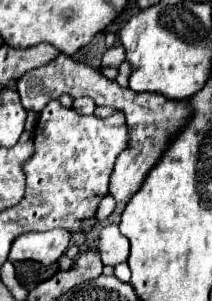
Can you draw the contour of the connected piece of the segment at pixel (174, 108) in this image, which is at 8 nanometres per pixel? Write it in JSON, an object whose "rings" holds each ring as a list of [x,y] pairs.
{"rings":[[[57,55],[47,65],[27,71],[17,81],[17,93],[21,95],[23,107],[33,111],[41,111],[49,99],[57,99],[61,93],[69,93],[71,97],[93,97],[97,105],[107,105],[125,113],[129,127],[129,145],[117,157],[109,183],[109,195],[113,195],[117,203],[127,203],[133,197],[133,193],[143,183],[143,177],[147,175],[147,169],[151,169],[151,165],[155,165],[155,161],[159,159],[159,153],[163,151],[163,141],[167,141],[167,133],[171,133],[171,129],[177,129],[179,121],[187,121],[187,109],[183,109],[183,101],[171,101],[157,93],[135,93],[117,85],[115,81],[109,81],[87,63],[73,61],[67,55]]]}

